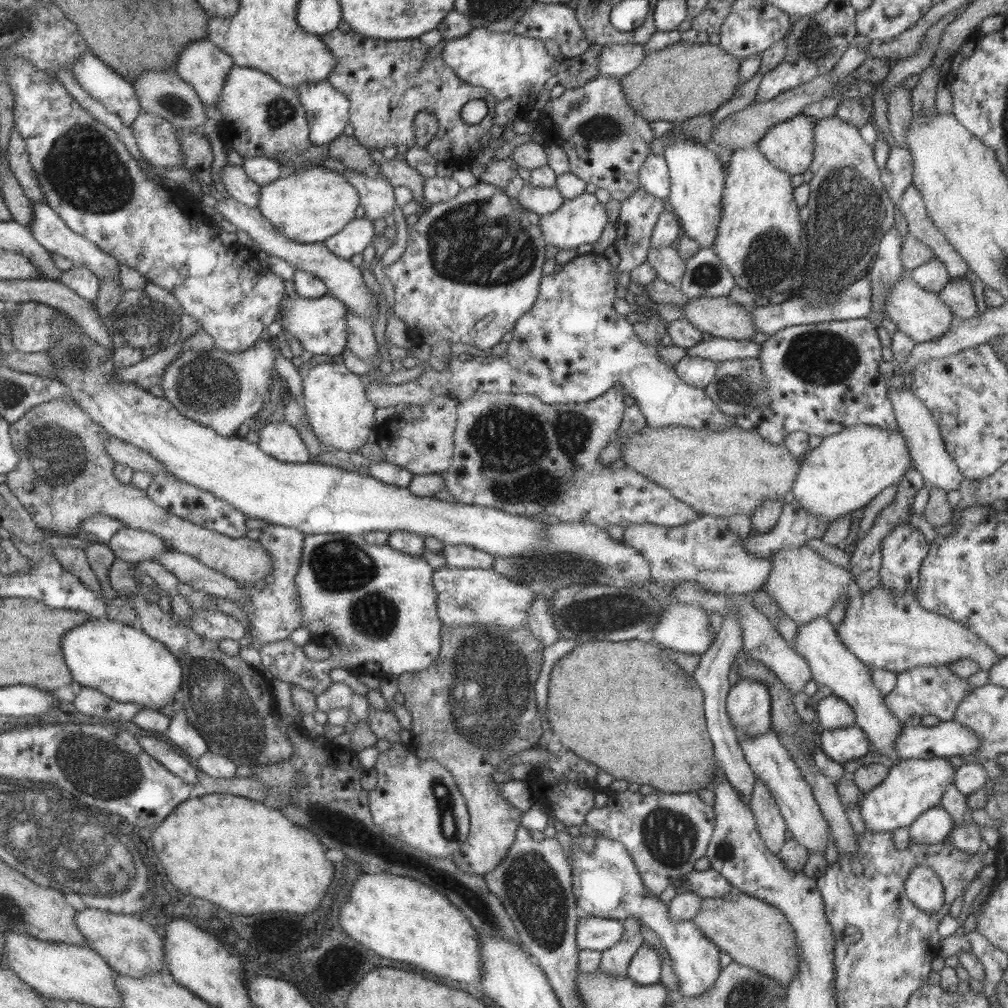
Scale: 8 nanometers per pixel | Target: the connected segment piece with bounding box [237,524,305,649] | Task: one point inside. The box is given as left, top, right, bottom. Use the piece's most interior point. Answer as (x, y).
(273, 613)

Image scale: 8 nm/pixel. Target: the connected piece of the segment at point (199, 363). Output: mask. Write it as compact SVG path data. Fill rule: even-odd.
M266 336L256 340L252 347L241 352L227 352L215 346L209 350L195 352L184 344L179 354L167 364L161 373L159 386L165 397L176 411L203 426L214 430L219 436L233 437L241 433L247 420L261 408L266 398L272 378L276 375L273 368L273 349Z

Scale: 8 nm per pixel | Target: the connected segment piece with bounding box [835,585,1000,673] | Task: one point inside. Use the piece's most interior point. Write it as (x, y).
(883, 629)

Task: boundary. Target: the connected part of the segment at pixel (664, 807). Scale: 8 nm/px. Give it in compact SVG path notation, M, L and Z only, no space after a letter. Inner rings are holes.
M626 789L623 792L608 792L607 795L602 807L593 807L587 812L585 823L591 830L625 847L641 877L643 888L649 894L658 896L669 884L678 885L683 876L694 869L695 861L706 854L714 827L714 812L712 805L701 800L696 791L672 793L654 790L650 794L641 795L639 791Z

